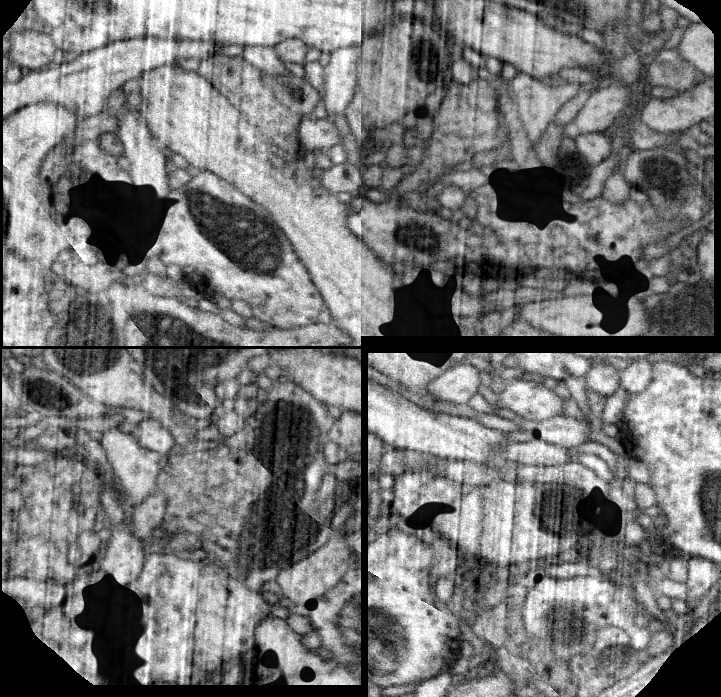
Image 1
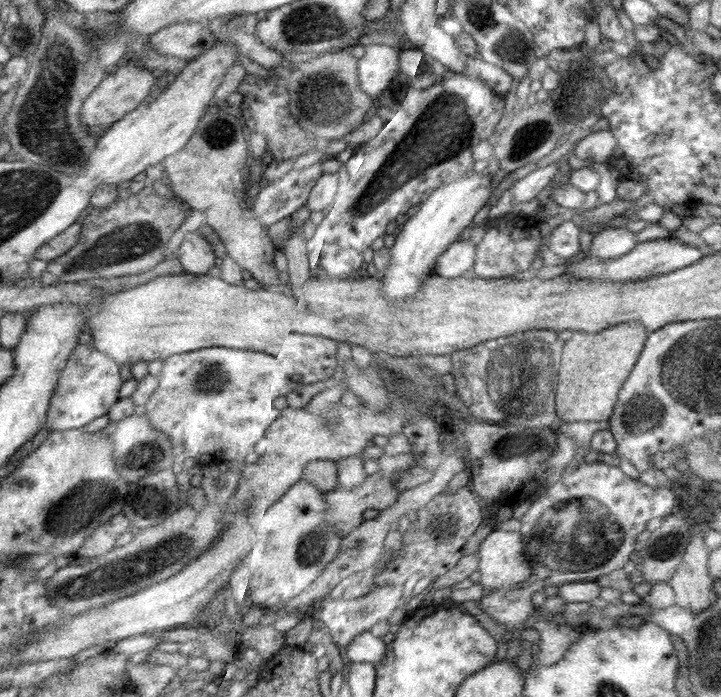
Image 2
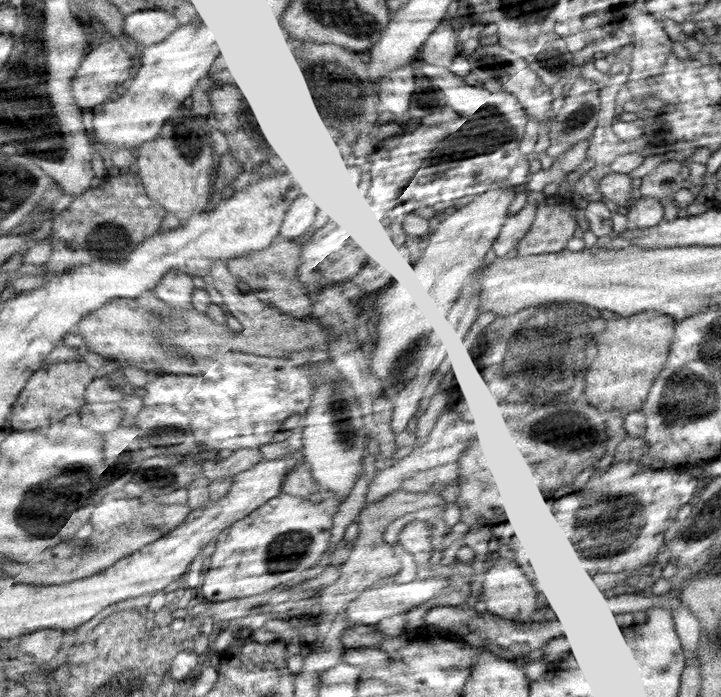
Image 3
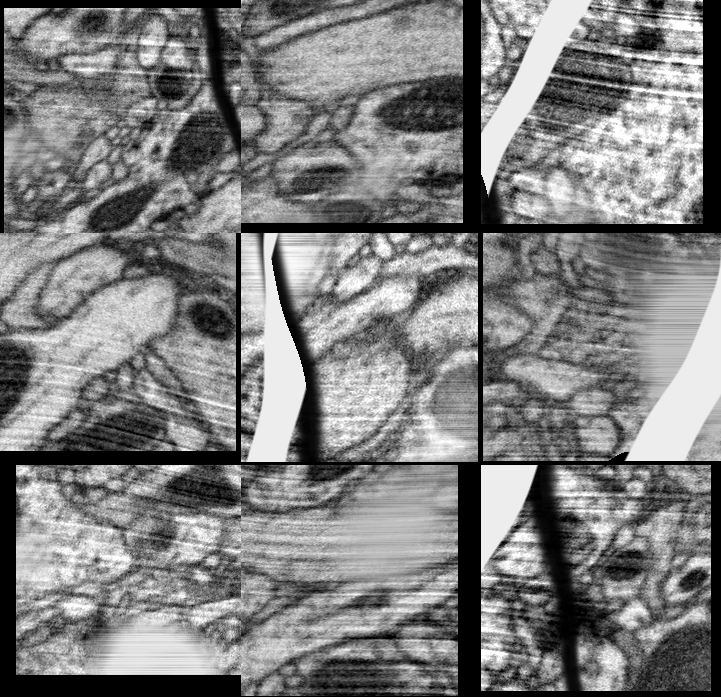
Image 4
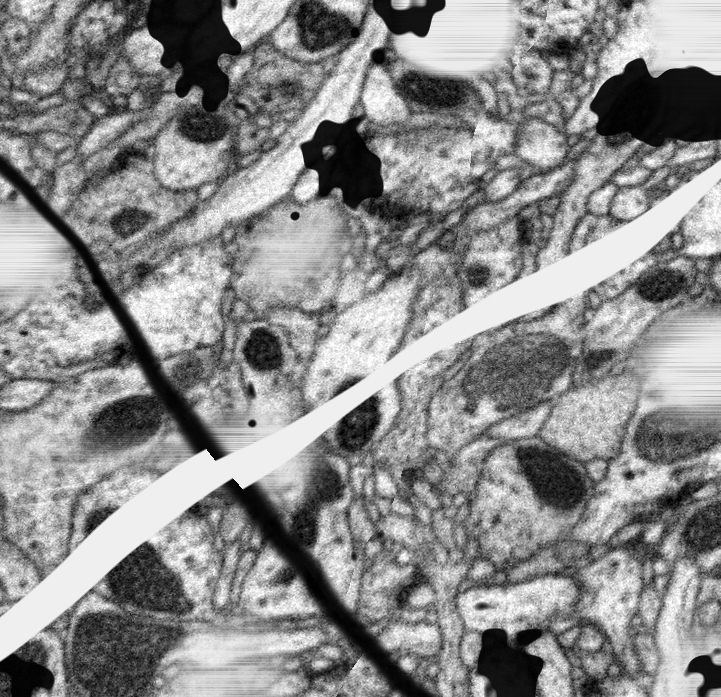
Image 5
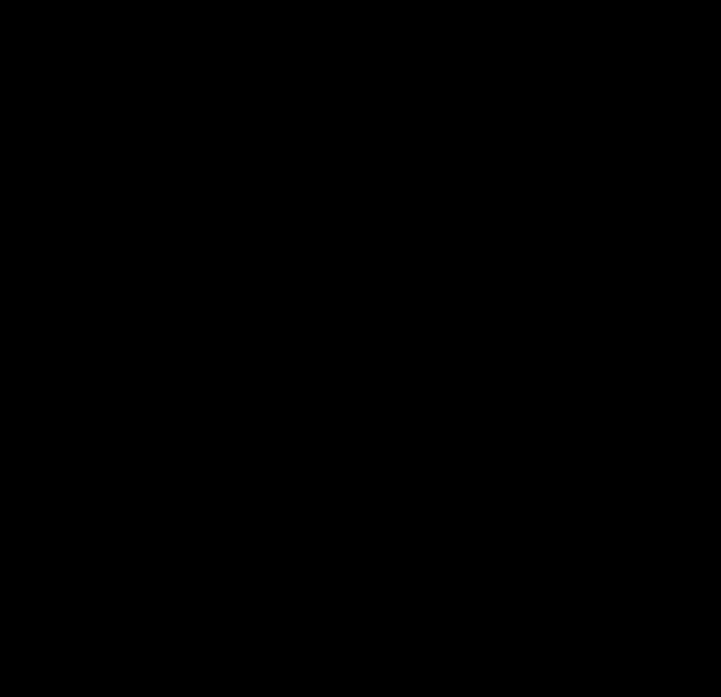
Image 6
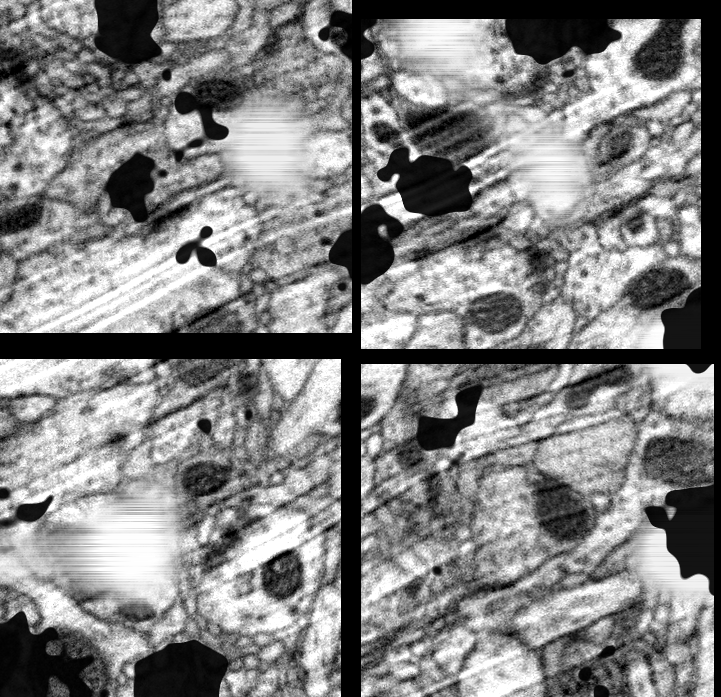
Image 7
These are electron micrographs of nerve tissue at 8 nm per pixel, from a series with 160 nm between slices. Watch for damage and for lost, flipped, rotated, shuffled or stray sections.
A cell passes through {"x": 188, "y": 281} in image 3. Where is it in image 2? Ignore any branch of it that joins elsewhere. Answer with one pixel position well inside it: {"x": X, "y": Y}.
{"x": 198, "y": 256}

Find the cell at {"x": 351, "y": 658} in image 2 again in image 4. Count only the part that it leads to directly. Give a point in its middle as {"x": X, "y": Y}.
{"x": 596, "y": 401}

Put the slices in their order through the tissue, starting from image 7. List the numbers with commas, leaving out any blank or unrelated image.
7, 5, 3, 2, 4, 1

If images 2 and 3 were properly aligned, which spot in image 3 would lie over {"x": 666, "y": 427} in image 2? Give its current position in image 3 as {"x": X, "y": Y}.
{"x": 709, "y": 408}

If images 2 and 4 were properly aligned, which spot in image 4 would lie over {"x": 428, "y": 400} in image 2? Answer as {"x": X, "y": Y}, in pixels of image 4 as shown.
{"x": 371, "y": 616}

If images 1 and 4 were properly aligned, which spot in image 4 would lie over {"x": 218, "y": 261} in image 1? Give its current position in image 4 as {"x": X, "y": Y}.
{"x": 438, "y": 138}

